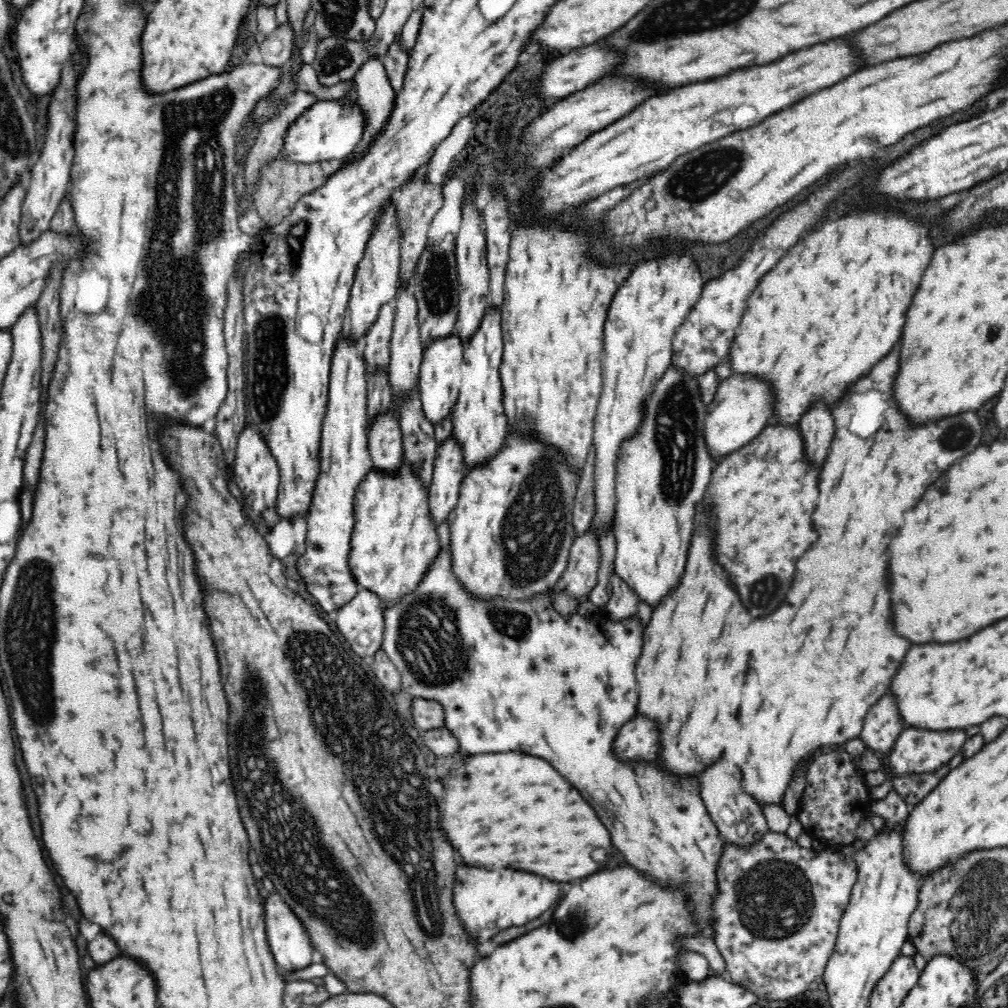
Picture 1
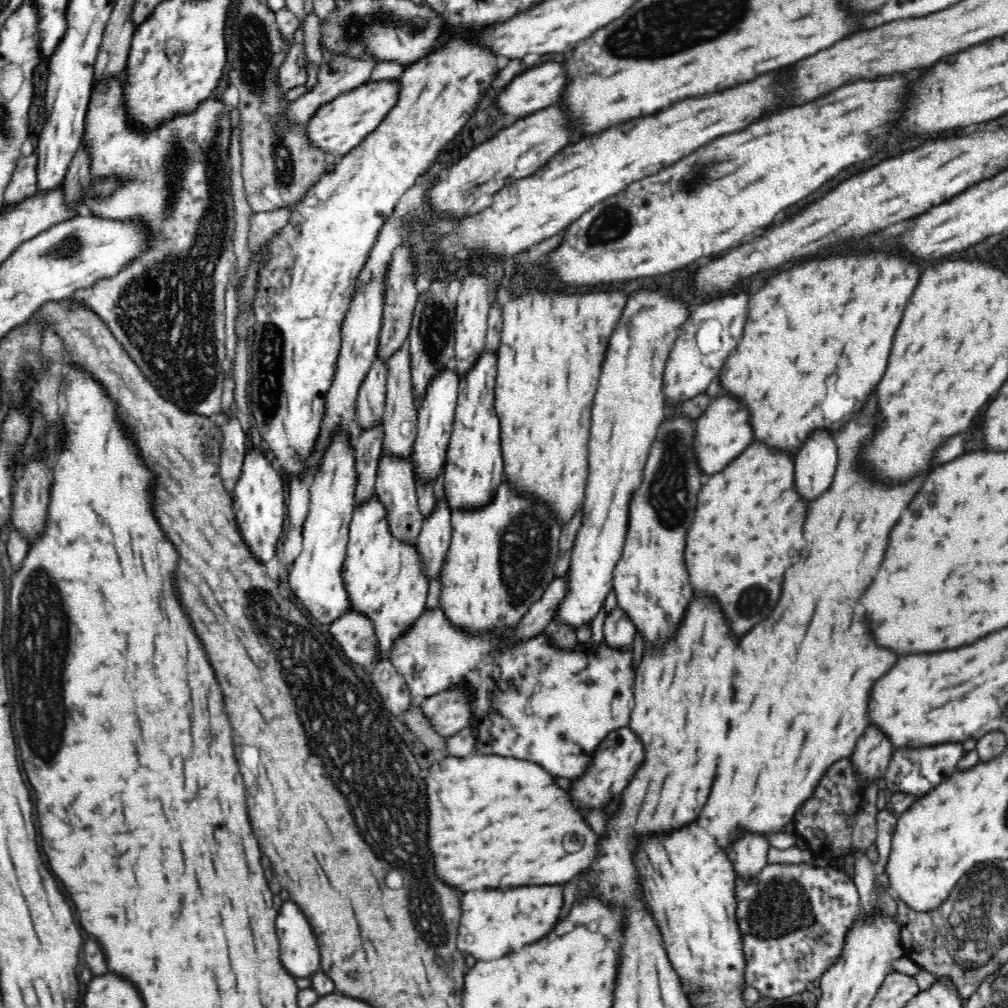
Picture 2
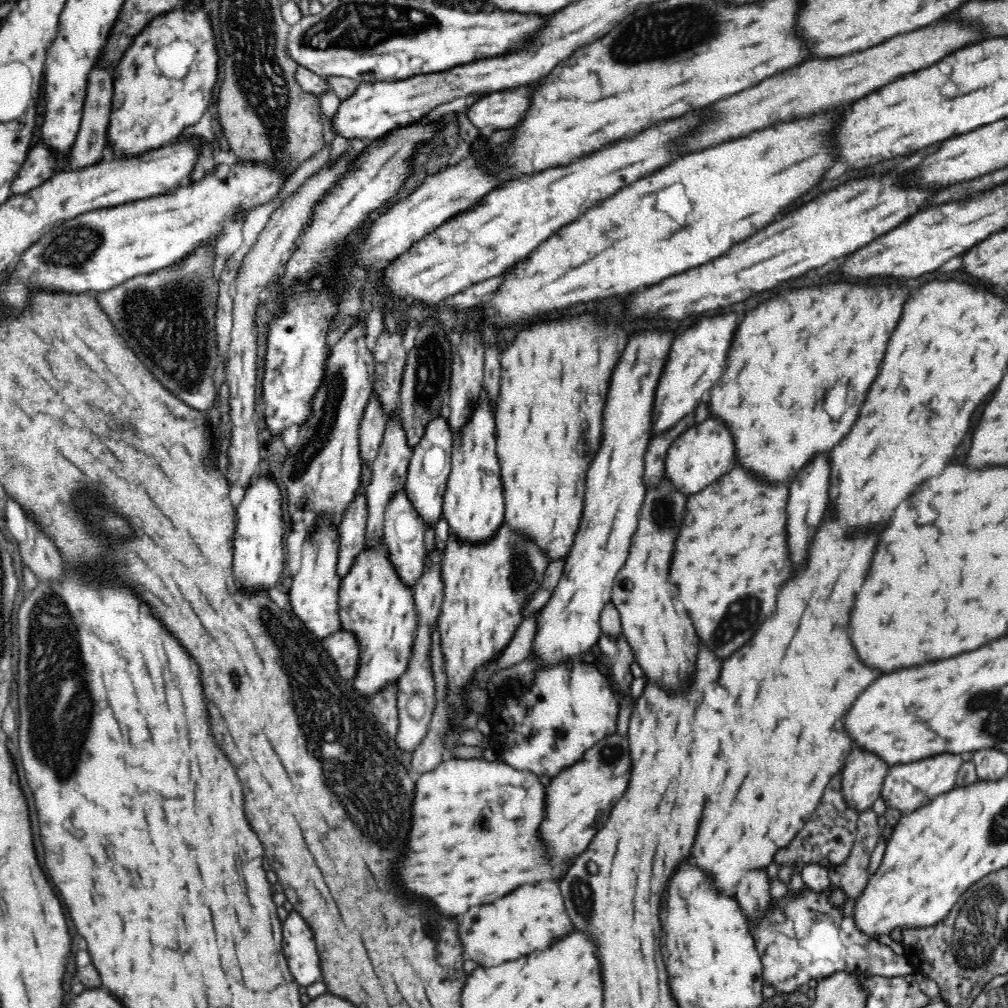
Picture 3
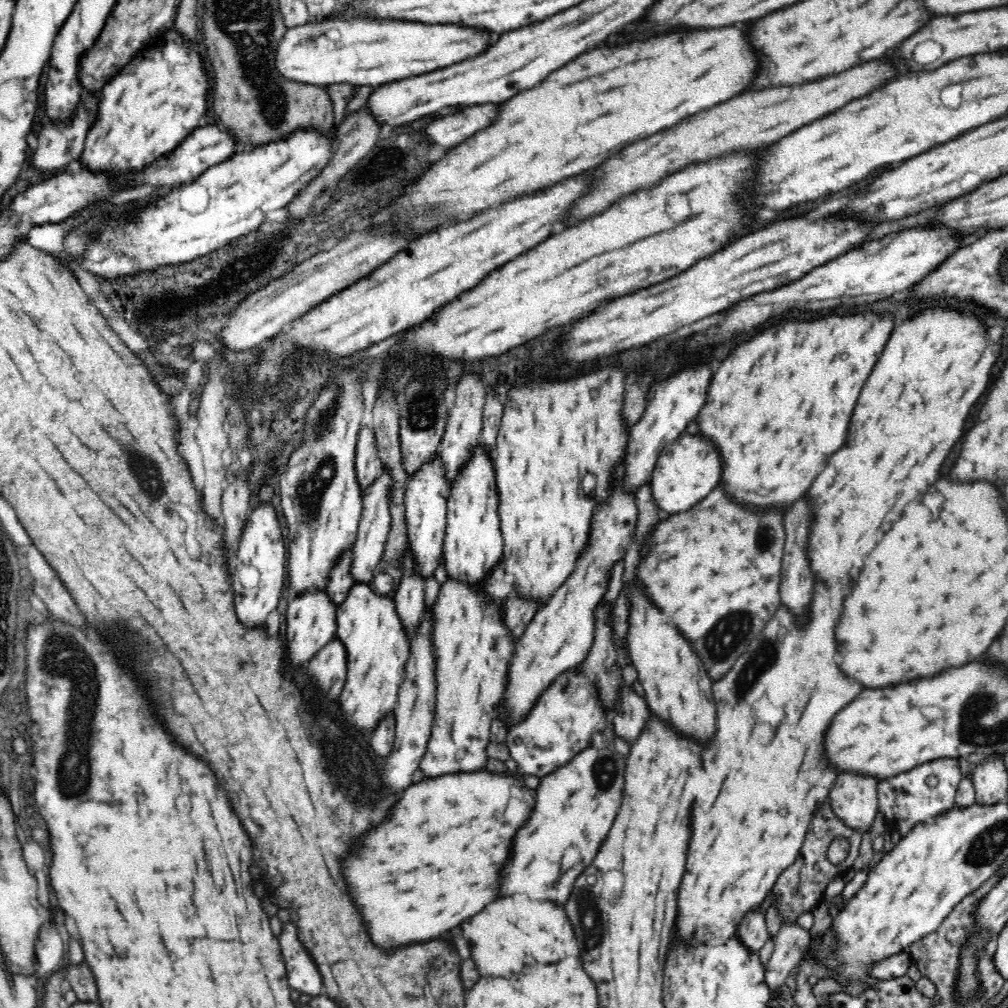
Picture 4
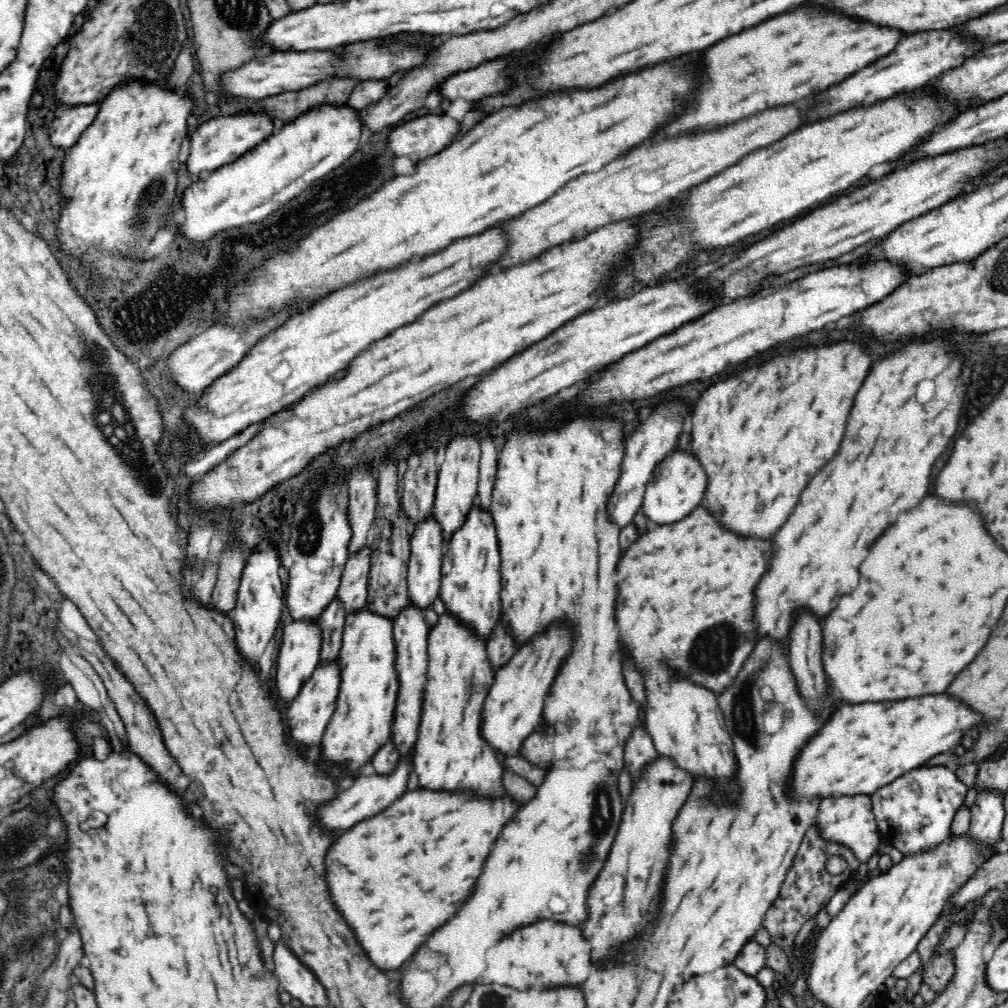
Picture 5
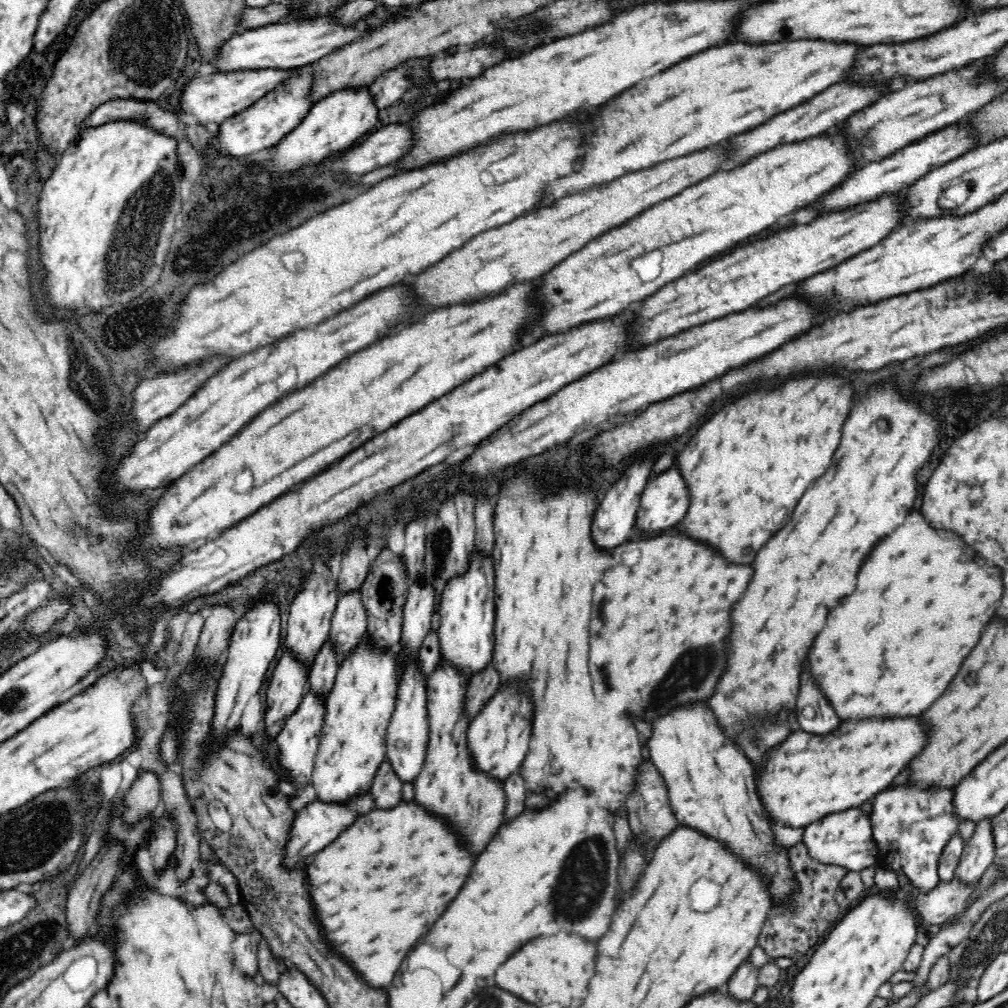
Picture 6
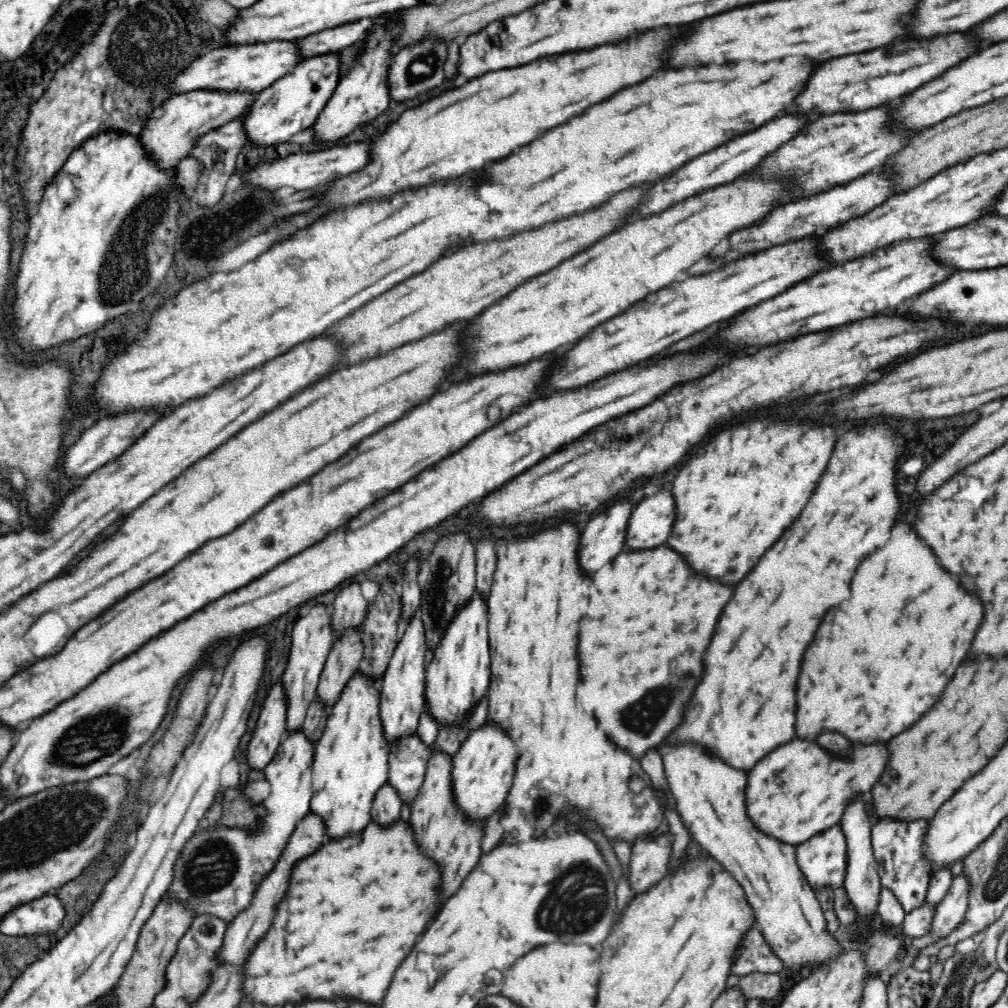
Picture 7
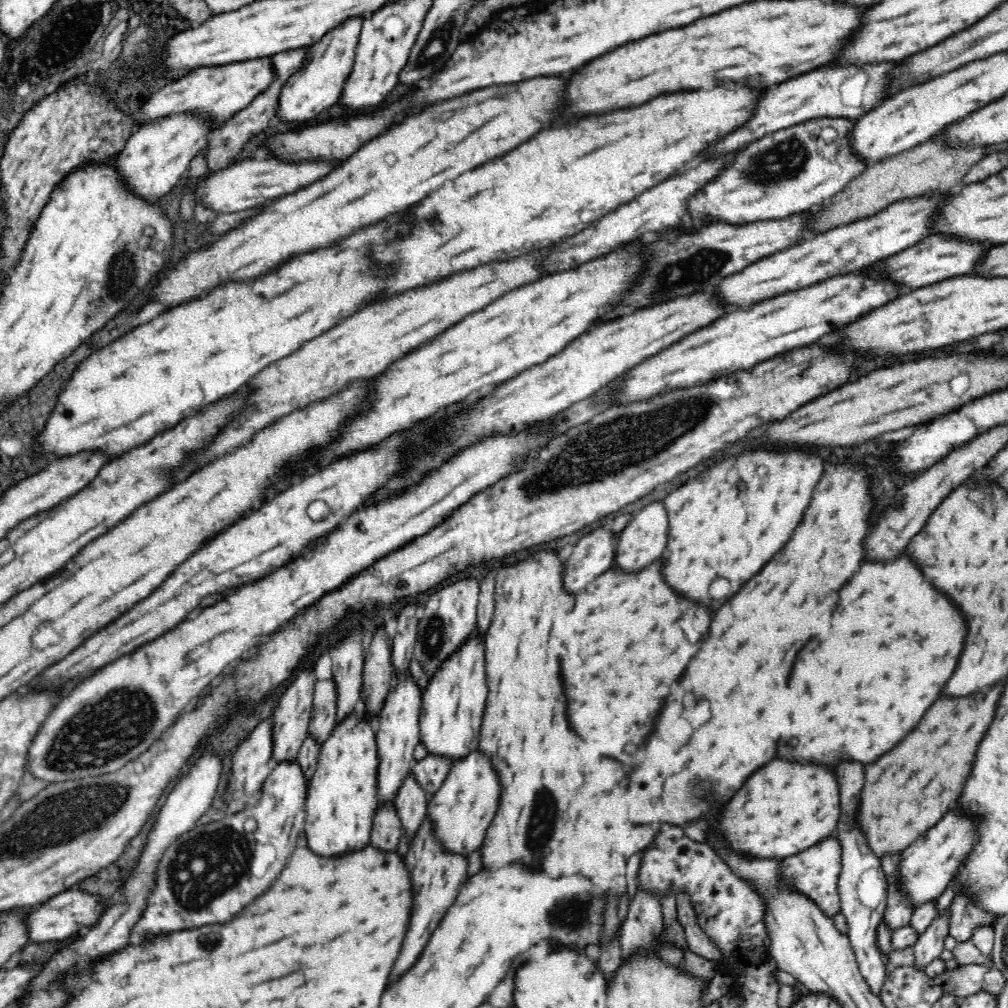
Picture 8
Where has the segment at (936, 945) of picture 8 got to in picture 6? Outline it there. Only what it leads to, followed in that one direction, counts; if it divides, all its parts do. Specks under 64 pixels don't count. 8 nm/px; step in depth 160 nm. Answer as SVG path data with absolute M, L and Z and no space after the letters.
M984 819L976 825L972 838L965 844L965 848L957 864L955 878L962 887L974 886L992 864L995 856L994 839L990 831L990 820Z

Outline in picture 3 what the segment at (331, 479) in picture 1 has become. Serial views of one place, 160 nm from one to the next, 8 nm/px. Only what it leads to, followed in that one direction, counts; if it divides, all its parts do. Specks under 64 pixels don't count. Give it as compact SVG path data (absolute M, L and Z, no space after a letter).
M320 525L317 531L305 539L301 552L301 567L288 589L292 614L318 638L328 638L341 629L339 617L339 591L341 579L336 572L338 558L338 527Z

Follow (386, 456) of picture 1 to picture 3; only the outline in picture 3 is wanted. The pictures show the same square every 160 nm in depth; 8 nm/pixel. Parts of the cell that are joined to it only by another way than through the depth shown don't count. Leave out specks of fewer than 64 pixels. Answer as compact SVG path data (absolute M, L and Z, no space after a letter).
M404 488L398 491L386 505L384 513L384 545L388 559L401 582L414 590L418 579L424 576L426 550L424 549L424 521L406 497Z

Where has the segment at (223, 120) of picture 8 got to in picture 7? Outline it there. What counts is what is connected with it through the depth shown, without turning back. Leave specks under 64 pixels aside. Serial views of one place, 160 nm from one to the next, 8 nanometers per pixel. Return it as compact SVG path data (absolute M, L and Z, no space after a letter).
M272 41L253 45L216 47L194 60L170 86L170 97L195 90L224 91L225 94L262 94L274 82L286 76L302 57L296 53L296 42Z

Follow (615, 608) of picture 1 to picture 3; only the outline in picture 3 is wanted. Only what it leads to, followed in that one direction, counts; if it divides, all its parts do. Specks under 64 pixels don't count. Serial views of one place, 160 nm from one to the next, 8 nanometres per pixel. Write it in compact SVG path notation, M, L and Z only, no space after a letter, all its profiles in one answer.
M601 635L599 642L600 659L602 666L597 666L606 681L610 683L616 698L627 698L632 704L632 710L636 706L631 696L630 687L634 676L630 673L630 664L634 662L632 647L628 645L626 638L622 635L618 640L610 636Z

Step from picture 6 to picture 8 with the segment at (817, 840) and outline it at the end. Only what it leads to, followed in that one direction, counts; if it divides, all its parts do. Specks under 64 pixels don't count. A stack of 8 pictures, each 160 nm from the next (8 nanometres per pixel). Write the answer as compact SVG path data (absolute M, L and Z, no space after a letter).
M828 838L812 848L808 848L785 858L780 864L778 872L778 887L796 891L820 907L824 915L834 918L841 912L841 902L838 894L838 881L841 873L841 845L838 839Z

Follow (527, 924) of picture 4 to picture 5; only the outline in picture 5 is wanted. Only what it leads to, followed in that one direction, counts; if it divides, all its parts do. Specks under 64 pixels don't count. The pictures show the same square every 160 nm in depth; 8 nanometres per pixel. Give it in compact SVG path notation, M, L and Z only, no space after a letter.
M540 920L534 926L526 926L504 938L500 944L488 950L488 968L480 978L480 984L498 982L514 986L516 990L530 988L556 988L556 986L582 986L592 970L592 945L582 936L582 929L554 920Z

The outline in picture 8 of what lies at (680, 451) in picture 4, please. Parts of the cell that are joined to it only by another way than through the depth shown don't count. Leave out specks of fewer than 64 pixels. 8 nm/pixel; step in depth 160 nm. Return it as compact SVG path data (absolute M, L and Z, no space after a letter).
M654 502L648 504L646 508L642 508L640 514L634 515L634 520L629 519L625 529L616 538L615 544L616 568L622 572L638 572L644 570L648 564L652 564L654 560L658 560L666 548L666 540L668 540L668 514L662 502Z

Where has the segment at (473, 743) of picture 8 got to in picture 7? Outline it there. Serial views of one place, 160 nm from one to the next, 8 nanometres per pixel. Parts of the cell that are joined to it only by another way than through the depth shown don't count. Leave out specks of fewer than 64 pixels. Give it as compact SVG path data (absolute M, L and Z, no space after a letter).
M480 595L472 597L466 608L460 609L445 630L442 642L433 650L433 658L425 667L425 703L428 714L440 727L461 729L474 712L478 703L486 697L491 683L491 654L488 635L488 606Z

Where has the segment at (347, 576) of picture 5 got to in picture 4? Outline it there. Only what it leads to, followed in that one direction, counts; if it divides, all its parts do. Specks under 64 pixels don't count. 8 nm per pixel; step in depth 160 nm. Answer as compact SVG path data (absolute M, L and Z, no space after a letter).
M382 473L367 488L363 496L363 509L357 530L357 537L351 548L352 562L350 562L351 578L355 584L369 585L374 581L375 568L380 562L380 556L384 552L384 544L390 530L390 509L388 508L388 492L390 492L392 477L388 473Z

